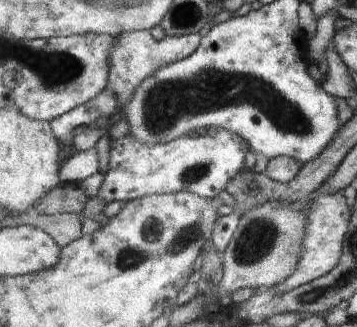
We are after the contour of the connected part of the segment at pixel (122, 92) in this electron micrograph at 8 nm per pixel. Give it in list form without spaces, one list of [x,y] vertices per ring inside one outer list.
[[[151,30],[128,31],[117,36],[117,47],[113,47],[113,65],[109,87],[119,99],[118,110],[127,107],[127,103],[135,97],[137,89],[155,75],[161,67],[169,65],[181,59],[191,57],[204,41],[200,33],[187,34],[184,36],[167,36],[165,39],[155,39]]]

